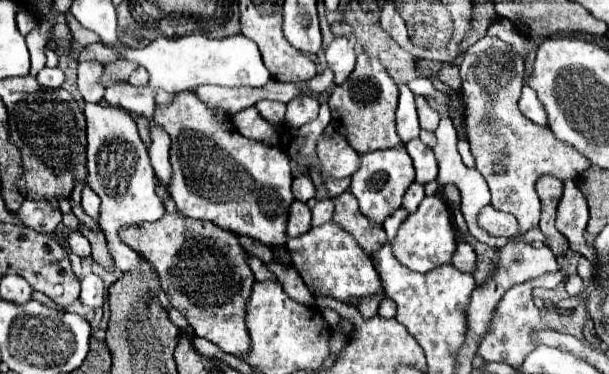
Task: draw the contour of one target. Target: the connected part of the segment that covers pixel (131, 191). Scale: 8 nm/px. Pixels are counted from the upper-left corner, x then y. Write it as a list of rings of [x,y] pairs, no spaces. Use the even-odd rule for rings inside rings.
[[[85,104],[87,118],[87,186],[101,198],[99,226],[105,232],[109,254],[115,268],[129,272],[139,266],[139,254],[123,244],[119,230],[141,222],[155,222],[165,214],[165,206],[155,192],[155,172],[141,142],[133,118],[117,106]]]

